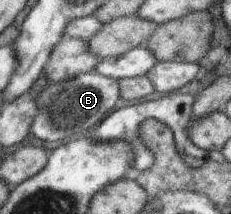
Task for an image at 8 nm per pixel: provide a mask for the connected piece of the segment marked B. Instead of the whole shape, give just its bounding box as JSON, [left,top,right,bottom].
[32,70,120,141]

